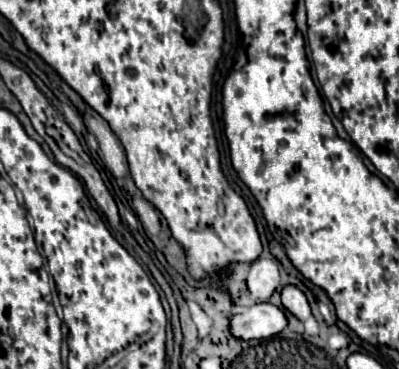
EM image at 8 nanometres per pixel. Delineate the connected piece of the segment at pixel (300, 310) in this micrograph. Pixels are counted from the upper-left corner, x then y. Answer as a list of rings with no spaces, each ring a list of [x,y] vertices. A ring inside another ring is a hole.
[[[286,286],[282,290],[282,304],[284,308],[294,314],[298,320],[306,320],[310,316],[310,306],[308,306],[308,300],[306,296],[296,288],[296,286]]]

